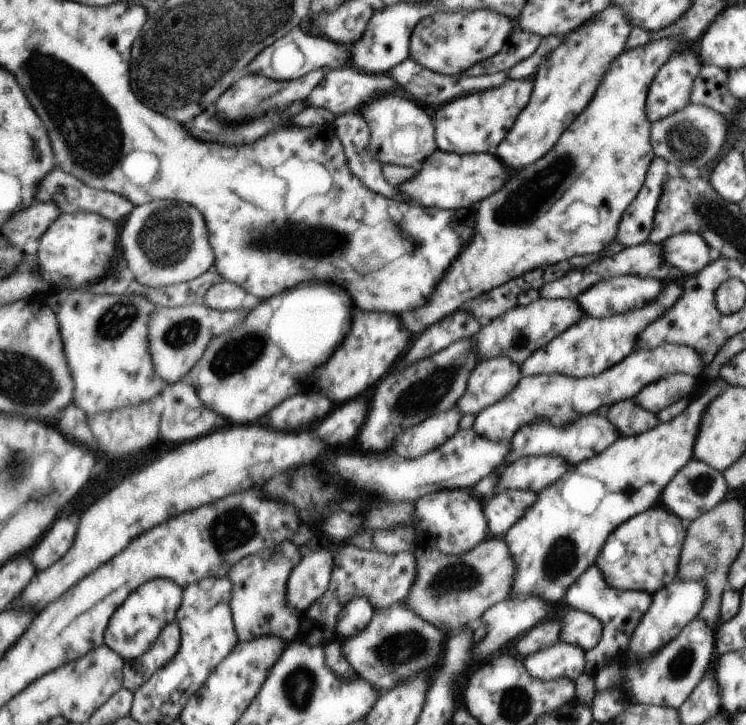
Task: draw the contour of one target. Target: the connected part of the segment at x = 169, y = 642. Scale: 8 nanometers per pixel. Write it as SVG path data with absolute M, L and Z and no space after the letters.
M178 622L169 624L151 649L137 660L126 660L124 687L135 693L159 670L167 668L181 649L182 633Z

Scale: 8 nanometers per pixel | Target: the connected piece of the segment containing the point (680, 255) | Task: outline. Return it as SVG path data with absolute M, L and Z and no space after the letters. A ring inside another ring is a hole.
M694 233L675 234L663 240L660 245L662 262L673 266L683 276L697 274L701 268L710 264L714 257L705 242Z

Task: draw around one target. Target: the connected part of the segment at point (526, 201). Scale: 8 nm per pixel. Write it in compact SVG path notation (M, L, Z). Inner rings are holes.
M671 36L645 42L631 50L621 50L621 56L615 58L615 66L611 66L611 74L603 74L603 82L599 82L594 93L595 102L591 102L591 106L586 107L587 114L558 139L559 146L526 168L509 173L505 186L478 203L473 242L461 246L459 258L451 262L451 270L443 274L443 282L435 286L435 294L429 296L425 306L399 314L399 322L403 322L409 332L419 334L421 328L424 330L425 326L463 308L467 300L489 292L511 278L543 266L565 263L572 256L601 253L615 239L621 214L641 189L647 168L655 158L654 150L651 150L650 123L645 114L649 84L657 70L670 60L671 54L684 49L681 42L681 38Z

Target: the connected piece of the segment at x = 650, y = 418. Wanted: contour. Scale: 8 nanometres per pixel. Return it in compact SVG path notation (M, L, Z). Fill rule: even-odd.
M632 399L611 404L607 410L606 420L622 435L622 437L637 436L659 424L656 415L650 414Z

